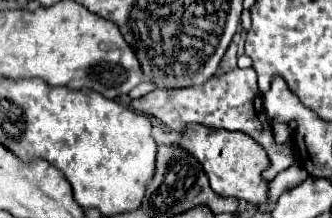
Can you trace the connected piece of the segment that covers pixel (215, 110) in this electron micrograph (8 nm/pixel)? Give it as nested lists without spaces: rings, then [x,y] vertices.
[[[252,67],[234,69],[226,75],[212,77],[210,81],[206,81],[206,85],[198,85],[198,87],[190,87],[190,89],[154,89],[152,93],[148,93],[144,97],[134,99],[130,103],[130,109],[136,113],[144,113],[144,115],[152,115],[152,117],[160,119],[172,131],[180,131],[188,123],[200,123],[206,127],[240,131],[240,133],[250,135],[268,153],[270,165],[264,169],[264,175],[262,175],[266,181],[272,181],[276,173],[288,169],[298,159],[298,151],[296,151],[296,147],[292,147],[292,143],[280,145],[274,141],[272,125],[262,109],[262,93],[258,91],[256,73]]]

